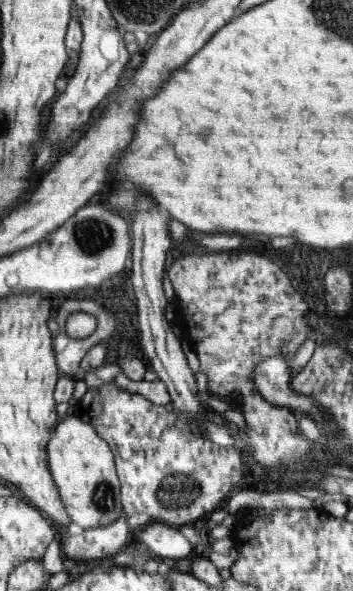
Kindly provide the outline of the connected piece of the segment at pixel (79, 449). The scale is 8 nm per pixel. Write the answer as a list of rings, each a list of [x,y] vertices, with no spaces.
[[[71,412],[56,425],[47,450],[52,476],[60,490],[65,509],[68,510],[68,516],[72,518],[74,529],[106,527],[120,519],[124,504],[120,492],[121,481],[116,472],[115,454],[93,425],[81,421]]]

